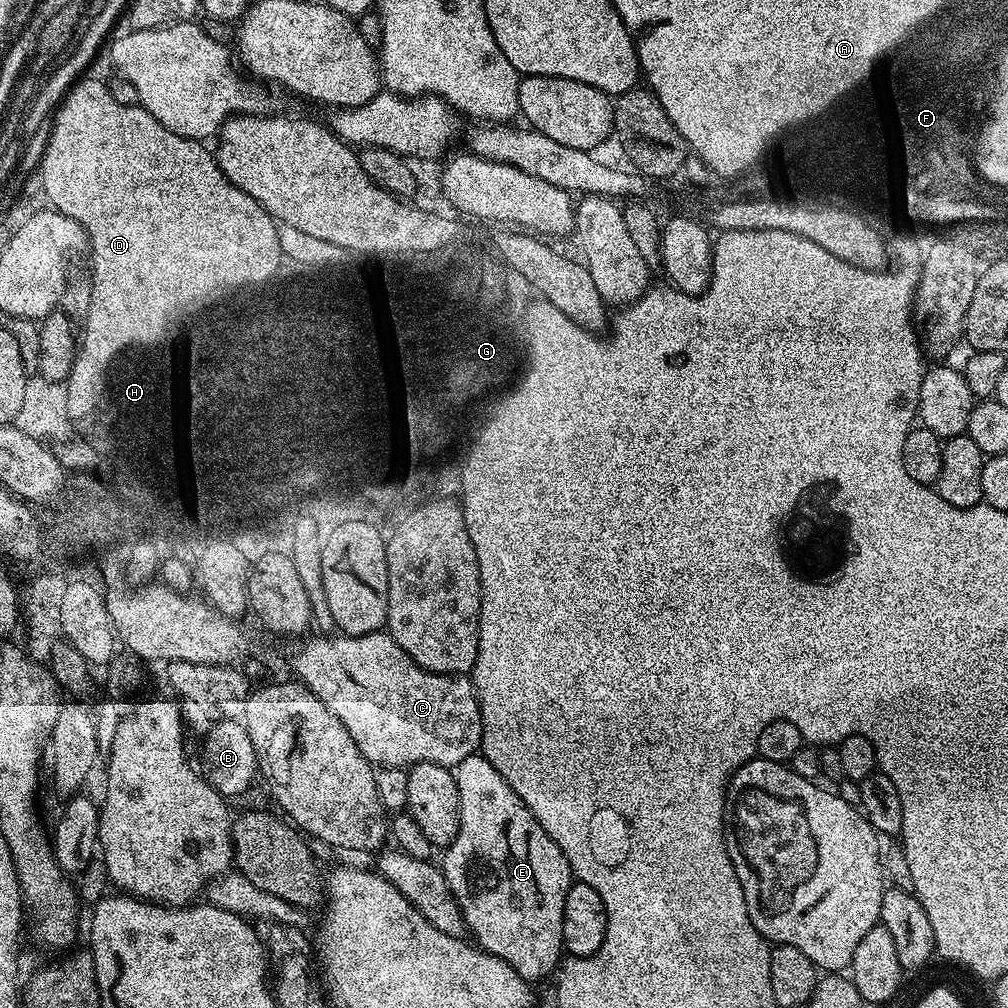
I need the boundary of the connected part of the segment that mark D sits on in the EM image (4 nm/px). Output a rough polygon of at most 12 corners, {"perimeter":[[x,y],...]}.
{"perimeter":[[80,78],[38,165],[92,252],[72,413],[117,349],[282,260],[199,140]]}

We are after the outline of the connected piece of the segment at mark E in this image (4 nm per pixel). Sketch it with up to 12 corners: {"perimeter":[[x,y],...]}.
{"perimeter":[[483,754],[442,871],[483,952],[555,973],[574,877]]}

